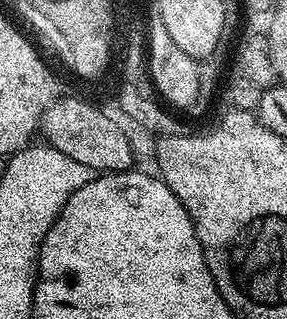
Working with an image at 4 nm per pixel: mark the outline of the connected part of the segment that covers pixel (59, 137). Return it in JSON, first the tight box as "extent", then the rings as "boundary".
{"extent":[40,95,135,173],"boundary":[[[64,95],[55,98],[42,116],[40,129],[49,146],[60,149],[72,160],[79,161],[80,165],[92,168],[95,173],[129,171],[135,166],[134,151],[119,122],[88,101]]]}

